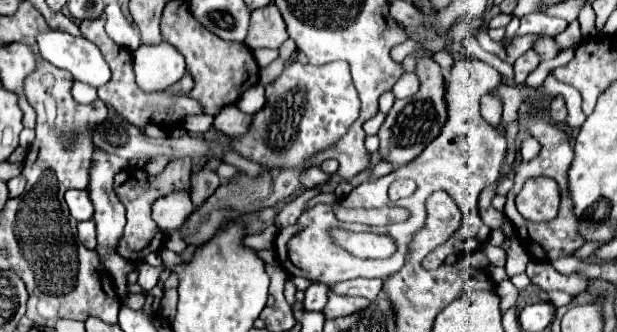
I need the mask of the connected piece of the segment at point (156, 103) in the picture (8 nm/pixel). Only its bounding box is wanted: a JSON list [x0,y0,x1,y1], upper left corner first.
[80,18,202,132]

